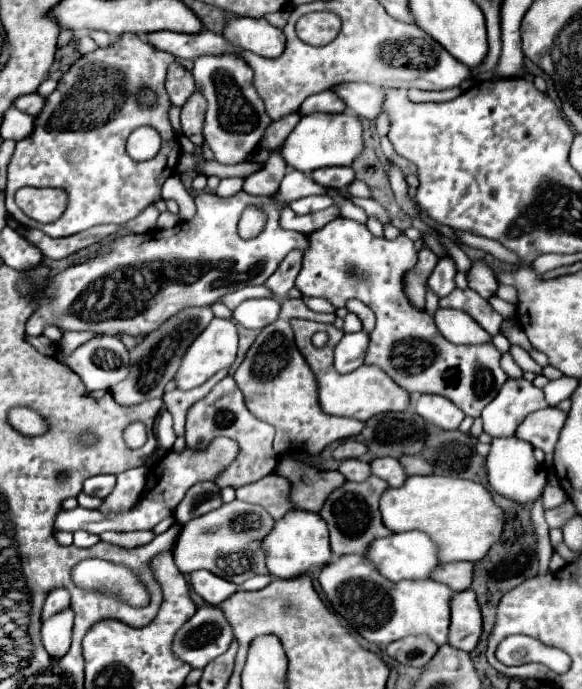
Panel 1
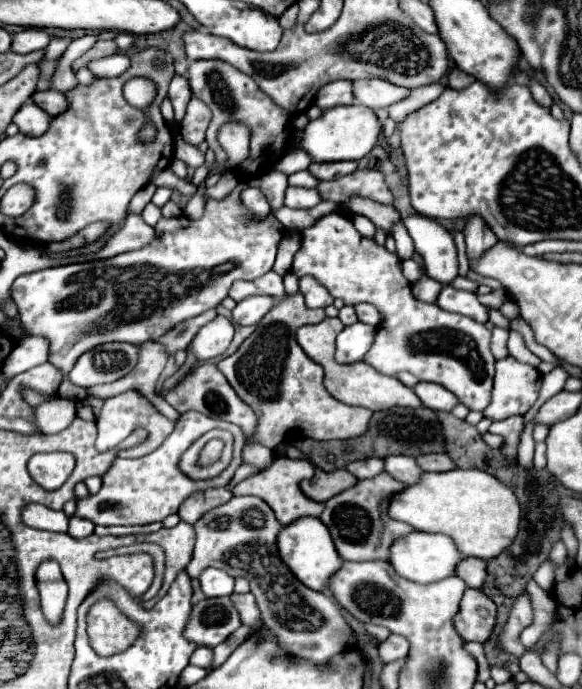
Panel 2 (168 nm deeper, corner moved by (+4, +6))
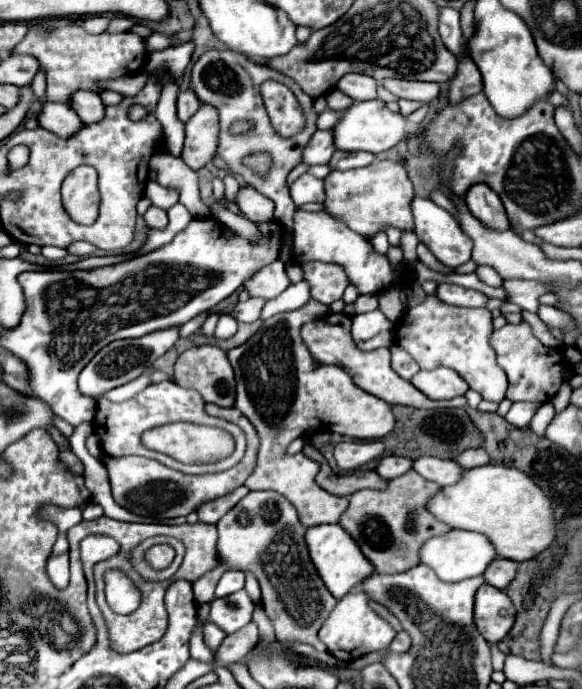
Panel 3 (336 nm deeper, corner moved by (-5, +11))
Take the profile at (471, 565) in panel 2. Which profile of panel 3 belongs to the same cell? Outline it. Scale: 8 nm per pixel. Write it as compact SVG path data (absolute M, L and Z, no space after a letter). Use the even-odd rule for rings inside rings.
M498 557L484 571L484 579L486 579L488 585L492 585L496 589L506 589L506 585L510 585L510 581L514 581L516 571L518 571L518 563L516 561Z

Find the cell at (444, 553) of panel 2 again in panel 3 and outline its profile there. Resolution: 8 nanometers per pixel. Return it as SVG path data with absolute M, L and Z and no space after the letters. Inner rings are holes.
M454 529L452 533L428 539L420 551L420 561L432 567L442 581L450 581L450 583L482 575L490 565L490 561L494 559L498 559L498 553L494 545L490 545L490 539L486 535L474 531L462 531L462 529Z

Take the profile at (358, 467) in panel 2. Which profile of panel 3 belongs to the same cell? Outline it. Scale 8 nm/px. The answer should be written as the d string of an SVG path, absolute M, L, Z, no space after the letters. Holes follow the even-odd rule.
M390 455L390 457L382 457L382 461L376 467L376 473L390 481L394 477L400 477L402 473L408 473L412 469L412 459L408 457L398 457L398 455Z

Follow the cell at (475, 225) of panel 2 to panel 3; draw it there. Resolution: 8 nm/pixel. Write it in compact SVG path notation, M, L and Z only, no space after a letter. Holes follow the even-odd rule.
M486 183L472 185L466 191L466 205L474 213L474 217L478 217L484 225L488 227L492 225L492 229L498 229L498 231L510 227L500 197L490 187L486 187Z

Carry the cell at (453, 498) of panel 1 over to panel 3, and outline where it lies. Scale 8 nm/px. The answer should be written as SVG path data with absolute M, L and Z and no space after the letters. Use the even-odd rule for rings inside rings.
M484 465L468 469L466 475L452 487L444 487L430 503L430 513L452 525L454 529L468 529L486 535L500 557L512 561L528 561L546 551L558 527L554 525L554 505L550 497L524 471L504 465Z

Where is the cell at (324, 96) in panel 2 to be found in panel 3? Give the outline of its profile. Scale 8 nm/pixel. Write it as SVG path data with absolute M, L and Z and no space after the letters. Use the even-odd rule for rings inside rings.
M348 73L346 77L342 77L336 85L342 93L350 95L354 101L368 101L368 99L376 99L376 79L372 79L370 75L364 73Z

